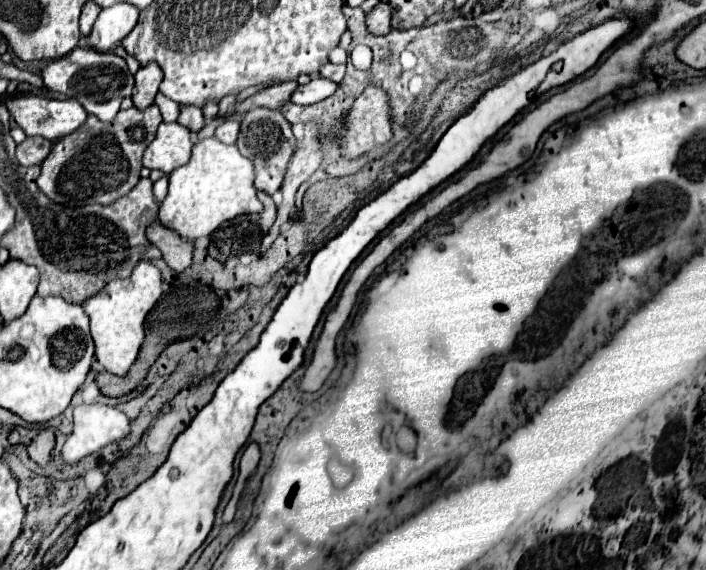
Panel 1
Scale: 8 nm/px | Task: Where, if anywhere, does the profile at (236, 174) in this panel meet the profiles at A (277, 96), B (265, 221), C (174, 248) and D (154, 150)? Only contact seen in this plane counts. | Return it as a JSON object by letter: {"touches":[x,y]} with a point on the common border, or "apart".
{"A":"apart","B":{"touches":[259,201]},"C":{"touches":[176,232]},"D":{"touches":[188,161]}}

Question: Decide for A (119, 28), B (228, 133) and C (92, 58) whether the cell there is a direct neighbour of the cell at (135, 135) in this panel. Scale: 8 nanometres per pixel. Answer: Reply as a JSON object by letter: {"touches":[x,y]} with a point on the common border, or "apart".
{"A":"apart","B":"apart","C":{"touches":[104,121]}}

